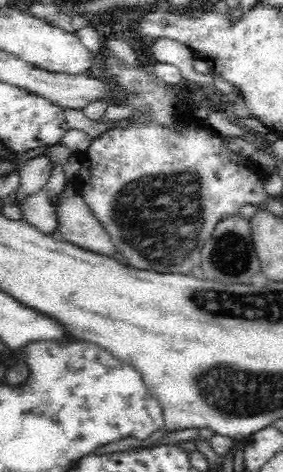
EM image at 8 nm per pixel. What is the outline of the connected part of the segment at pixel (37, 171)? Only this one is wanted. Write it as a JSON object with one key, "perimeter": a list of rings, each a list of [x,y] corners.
{"perimeter":[[[40,151],[29,156],[29,160],[20,169],[20,186],[16,189],[16,203],[22,196],[36,193],[49,186],[49,177],[56,162],[51,155]]]}

